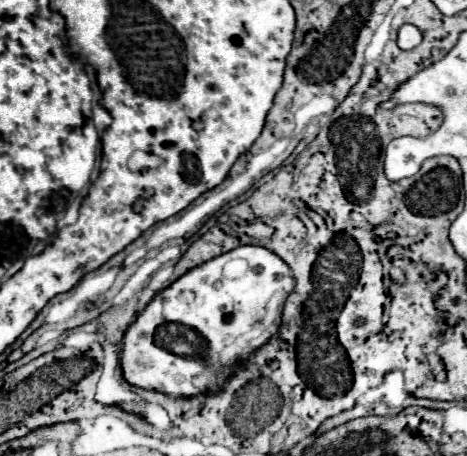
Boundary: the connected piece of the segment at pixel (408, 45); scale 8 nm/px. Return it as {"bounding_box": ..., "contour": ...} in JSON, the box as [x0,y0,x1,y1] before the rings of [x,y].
{"bounding_box":[397,24,422,50],"contour":[[[404,24],[398,30],[397,44],[402,50],[412,50],[422,42],[422,32],[412,24]]]}

